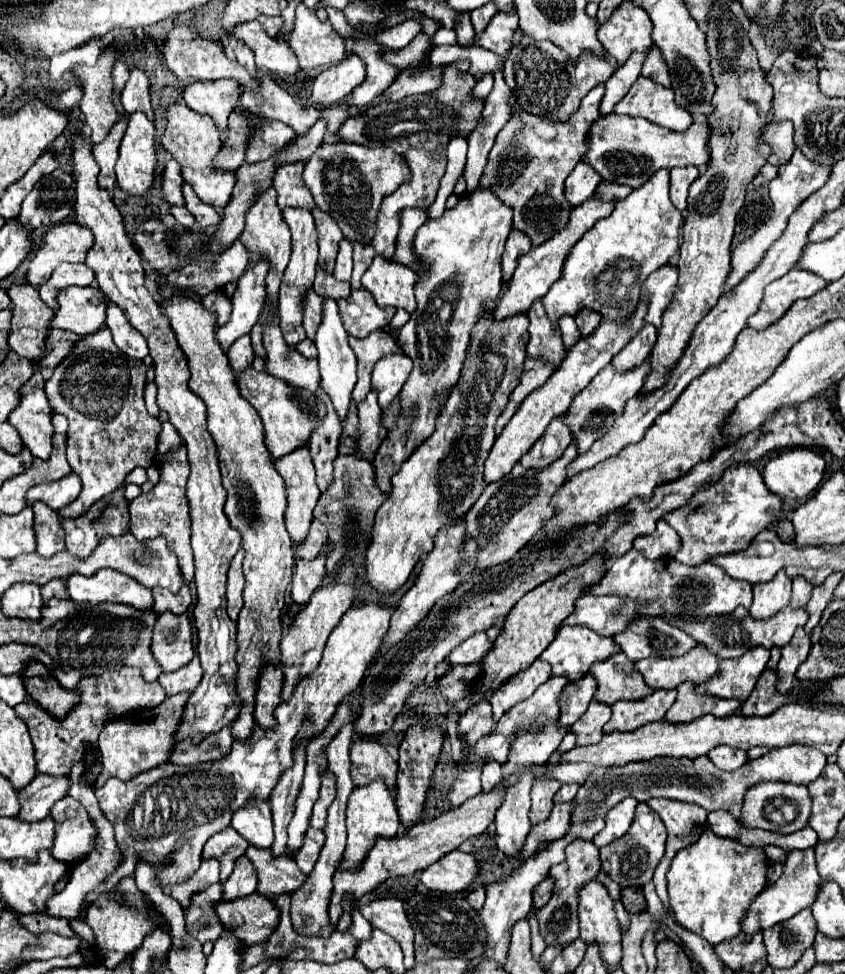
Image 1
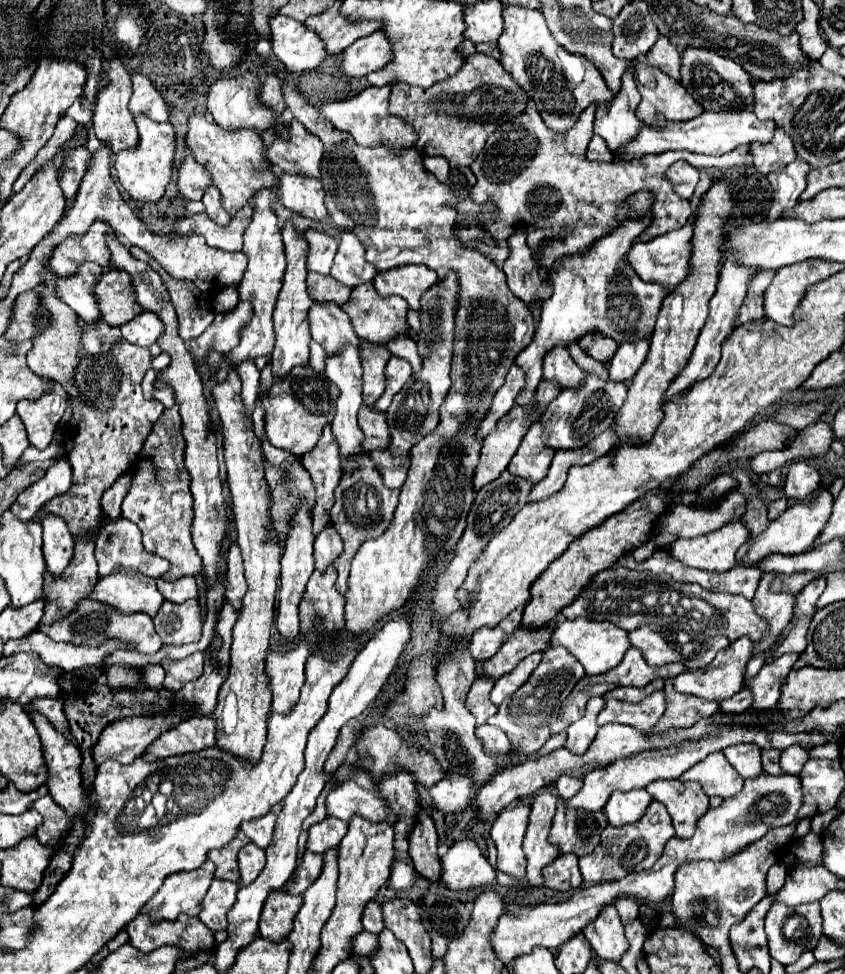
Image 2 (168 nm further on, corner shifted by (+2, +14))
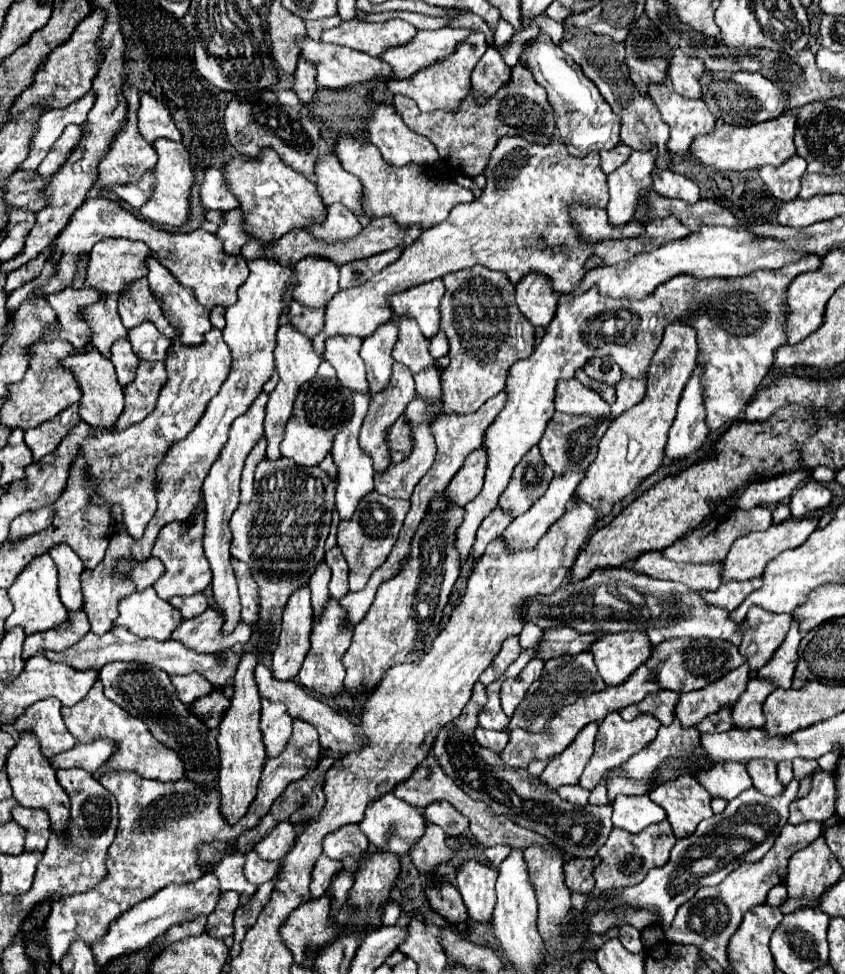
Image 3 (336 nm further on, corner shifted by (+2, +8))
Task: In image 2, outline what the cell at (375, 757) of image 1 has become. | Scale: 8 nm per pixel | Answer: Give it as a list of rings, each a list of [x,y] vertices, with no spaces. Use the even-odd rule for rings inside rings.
[[[408,772],[384,776],[378,780],[378,790],[388,800],[388,804],[394,808],[398,816],[398,824],[394,826],[396,840],[406,840],[412,828],[416,826],[418,812],[422,808],[414,778]]]

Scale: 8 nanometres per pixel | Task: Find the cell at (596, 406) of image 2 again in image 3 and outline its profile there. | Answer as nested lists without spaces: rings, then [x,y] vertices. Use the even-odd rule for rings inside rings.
[[[554,412],[554,416],[550,418],[546,432],[540,440],[540,452],[544,456],[544,462],[556,472],[562,474],[564,470],[586,470],[598,452],[598,440],[602,438],[602,434],[608,430],[610,422],[614,420],[614,414],[604,416],[604,418],[594,418],[590,414],[564,414],[564,412]]]

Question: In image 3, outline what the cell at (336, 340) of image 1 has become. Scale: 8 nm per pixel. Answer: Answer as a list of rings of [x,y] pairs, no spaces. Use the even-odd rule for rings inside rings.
[[[352,390],[352,400],[354,400],[354,412],[350,422],[342,428],[342,432],[336,434],[334,444],[332,444],[332,458],[338,466],[338,488],[336,488],[336,508],[340,518],[350,518],[356,510],[356,502],[360,502],[360,498],[364,494],[368,494],[374,488],[374,468],[372,468],[372,458],[360,448],[358,444],[358,432],[364,420],[364,414],[368,412],[368,402],[370,396],[366,392],[356,392]]]

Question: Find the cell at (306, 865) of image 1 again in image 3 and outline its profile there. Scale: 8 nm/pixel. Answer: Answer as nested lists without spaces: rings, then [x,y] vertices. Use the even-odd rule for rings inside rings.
[[[346,824],[340,830],[328,834],[322,842],[322,854],[334,860],[342,860],[346,854],[360,854],[370,846],[368,838],[356,824]]]

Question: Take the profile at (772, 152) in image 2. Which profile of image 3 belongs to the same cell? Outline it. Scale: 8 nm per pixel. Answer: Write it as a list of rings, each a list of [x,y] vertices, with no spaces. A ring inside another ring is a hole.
[[[790,156],[780,166],[762,166],[758,168],[760,178],[770,188],[778,200],[794,200],[800,190],[800,178],[806,170],[806,162],[800,156]]]

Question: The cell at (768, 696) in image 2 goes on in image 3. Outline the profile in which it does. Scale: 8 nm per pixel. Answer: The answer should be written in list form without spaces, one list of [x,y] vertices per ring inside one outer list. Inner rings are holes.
[[[752,678],[748,682],[746,692],[740,696],[740,702],[736,702],[736,706],[732,706],[734,726],[742,728],[742,730],[764,726],[762,702],[774,688],[776,688],[776,684],[766,678]]]

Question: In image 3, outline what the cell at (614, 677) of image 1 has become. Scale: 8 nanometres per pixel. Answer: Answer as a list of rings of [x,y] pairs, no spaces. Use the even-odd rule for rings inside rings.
[[[660,690],[656,694],[650,694],[644,702],[638,702],[638,704],[632,704],[632,706],[626,706],[626,708],[618,710],[618,714],[624,720],[632,720],[634,716],[646,712],[646,714],[654,714],[662,724],[668,726],[668,722],[672,722],[672,718],[674,718],[676,702],[678,702],[678,694],[676,692]]]

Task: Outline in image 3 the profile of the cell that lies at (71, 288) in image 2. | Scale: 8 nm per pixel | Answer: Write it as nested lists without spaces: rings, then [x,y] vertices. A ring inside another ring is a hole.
[[[104,294],[98,302],[82,306],[80,312],[92,328],[92,346],[108,358],[112,342],[116,342],[116,338],[126,338],[126,328],[122,326],[116,310],[116,296]]]

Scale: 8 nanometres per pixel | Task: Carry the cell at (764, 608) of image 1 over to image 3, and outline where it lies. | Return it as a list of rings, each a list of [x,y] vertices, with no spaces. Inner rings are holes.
[[[752,606],[746,614],[746,620],[752,626],[752,634],[748,634],[748,638],[744,638],[740,644],[740,654],[746,658],[752,670],[758,670],[768,662],[780,642],[784,642],[792,616],[774,614],[760,606]]]

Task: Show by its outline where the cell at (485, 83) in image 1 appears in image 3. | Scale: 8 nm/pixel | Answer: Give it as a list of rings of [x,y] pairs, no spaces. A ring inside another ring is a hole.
[[[500,18],[496,32],[494,34],[494,47],[497,49],[504,48],[513,34],[514,28],[512,25],[506,22],[504,19]]]

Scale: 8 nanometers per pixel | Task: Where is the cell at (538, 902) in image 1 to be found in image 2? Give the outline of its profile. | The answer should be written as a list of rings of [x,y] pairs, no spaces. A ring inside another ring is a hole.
[[[560,854],[550,866],[544,868],[544,886],[550,890],[572,890],[582,886],[578,858],[574,854]]]

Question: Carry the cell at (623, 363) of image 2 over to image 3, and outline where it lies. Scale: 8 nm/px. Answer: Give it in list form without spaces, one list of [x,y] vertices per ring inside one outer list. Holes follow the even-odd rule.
[[[628,374],[622,376],[622,380],[616,384],[616,402],[612,404],[612,414],[622,414],[628,410],[634,402],[640,402],[646,390],[646,380],[644,378],[632,378]]]

